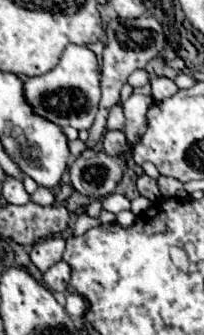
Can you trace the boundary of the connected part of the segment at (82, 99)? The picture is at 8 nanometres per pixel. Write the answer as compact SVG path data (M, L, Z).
M67 45L61 61L45 75L31 77L25 83L25 97L37 115L57 123L59 127L71 125L77 131L89 129L95 121L101 87L99 87L99 63L95 53L85 45Z

